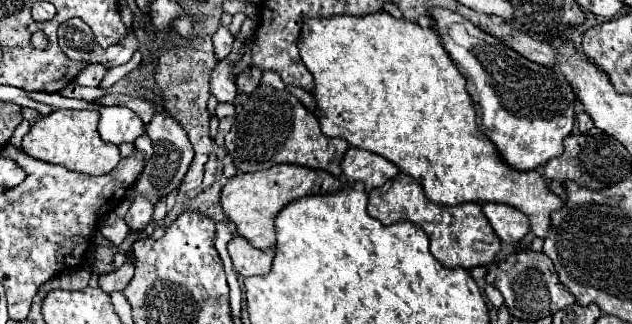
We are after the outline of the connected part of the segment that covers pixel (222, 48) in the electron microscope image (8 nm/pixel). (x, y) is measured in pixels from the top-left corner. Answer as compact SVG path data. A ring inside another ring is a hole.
M219 27L219 29L215 31L215 35L213 35L213 47L215 47L215 49L213 49L213 51L215 51L217 61L225 59L225 57L231 53L233 41L235 41L235 37L229 33L227 27Z

